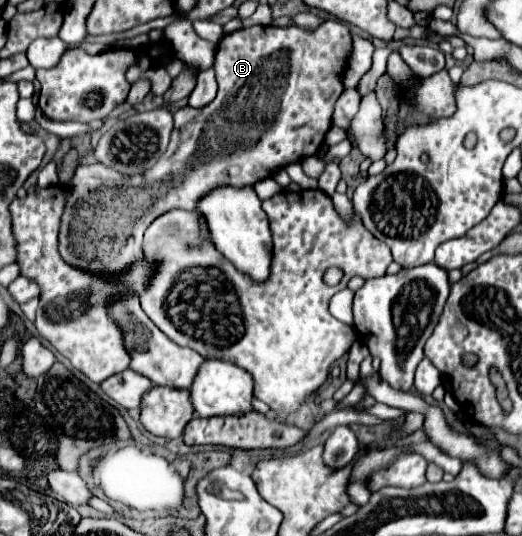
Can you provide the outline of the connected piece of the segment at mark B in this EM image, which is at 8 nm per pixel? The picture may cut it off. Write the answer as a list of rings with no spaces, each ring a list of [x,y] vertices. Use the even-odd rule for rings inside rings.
[[[337,20],[323,22],[315,32],[305,32],[297,26],[253,26],[223,36],[215,54],[215,74],[219,82],[215,100],[199,110],[185,106],[173,114],[175,128],[169,148],[153,168],[135,176],[125,176],[101,162],[81,164],[75,170],[73,178],[66,184],[71,196],[67,198],[61,217],[58,235],[60,256],[73,268],[91,274],[99,270],[95,276],[109,280],[115,272],[127,270],[131,262],[141,258],[143,232],[159,214],[165,214],[165,210],[195,210],[195,204],[203,192],[209,192],[215,184],[253,186],[263,178],[275,176],[287,164],[301,162],[317,154],[325,140],[325,132],[331,126],[333,104],[343,92],[341,74],[349,46],[349,28]],[[181,130],[187,130],[187,142]],[[179,144],[181,160],[177,156]]]

